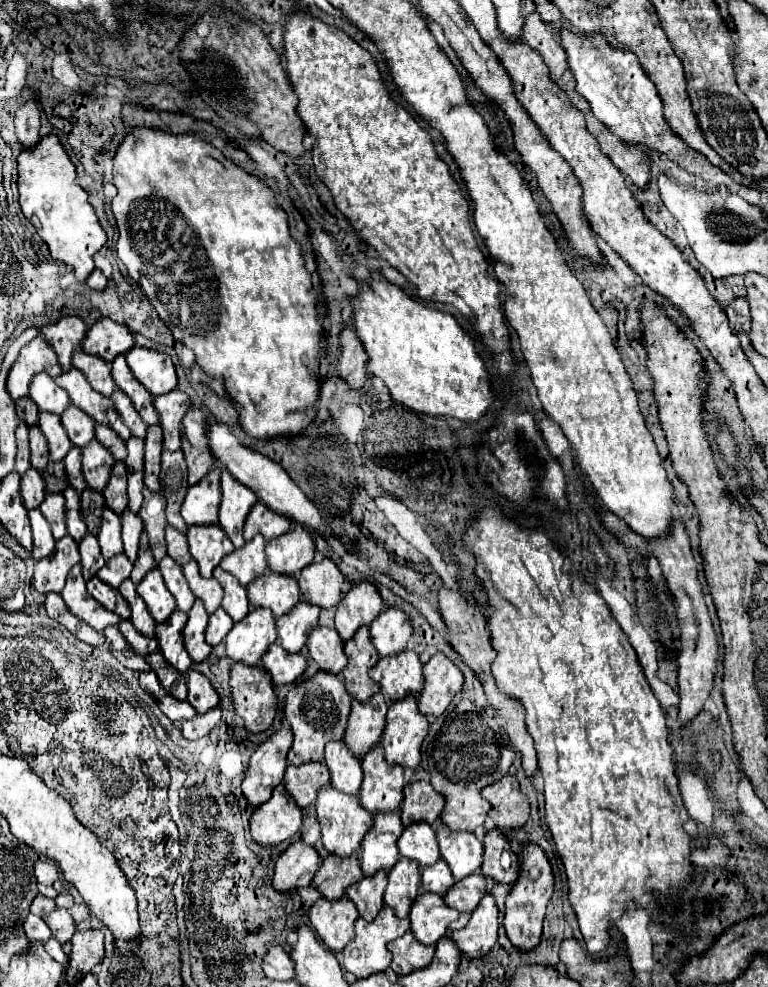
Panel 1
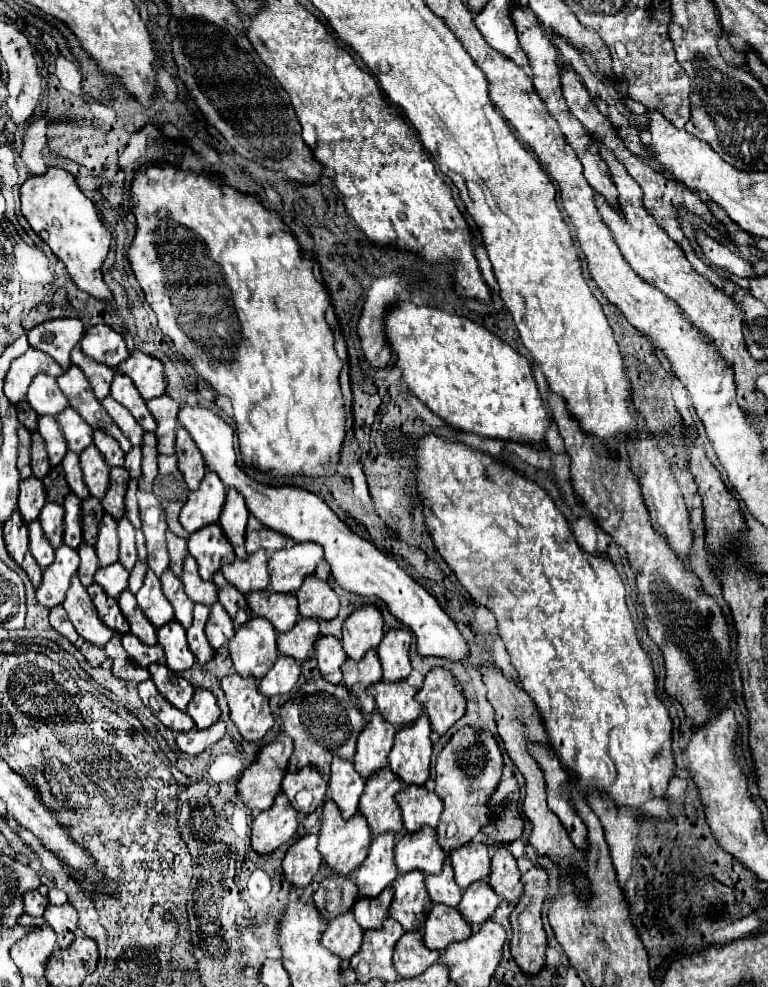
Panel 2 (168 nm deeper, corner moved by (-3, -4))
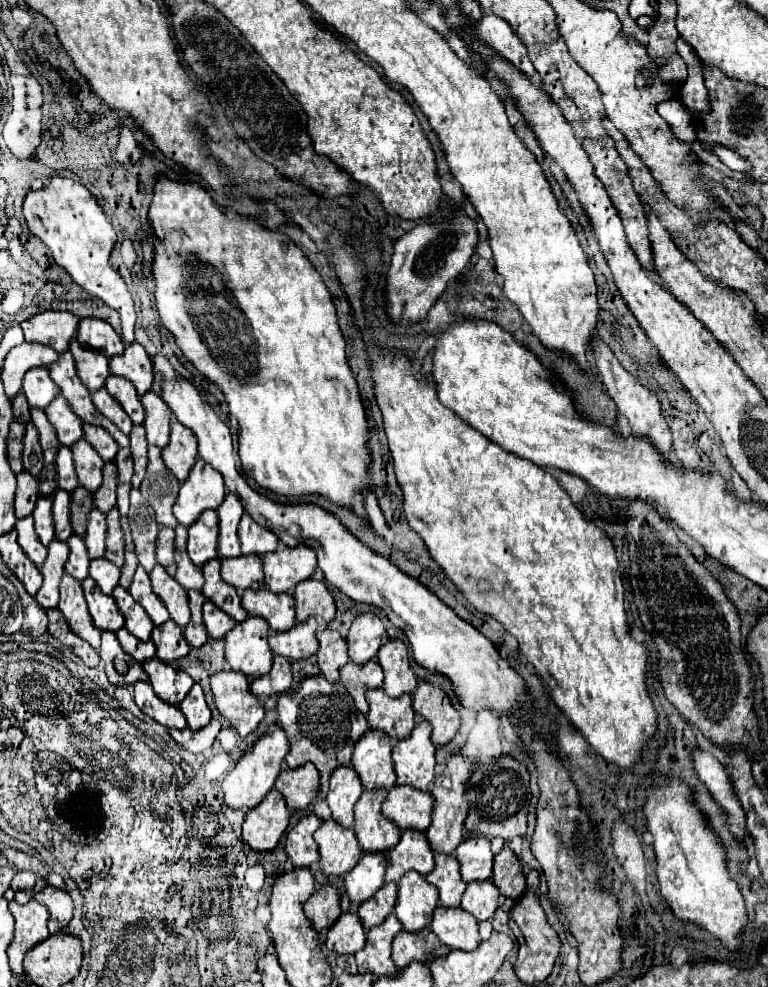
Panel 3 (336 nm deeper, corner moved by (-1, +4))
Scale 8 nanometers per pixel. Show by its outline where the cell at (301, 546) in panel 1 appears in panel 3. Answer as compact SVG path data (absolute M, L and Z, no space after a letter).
M299 545L295 549L285 547L263 555L265 585L275 593L291 593L299 581L305 581L317 569L315 549Z

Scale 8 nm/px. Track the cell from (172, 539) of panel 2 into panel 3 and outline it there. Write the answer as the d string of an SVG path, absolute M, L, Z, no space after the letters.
M161 527L159 537L157 537L157 563L165 567L165 571L173 577L177 571L175 559L173 559L173 541L175 541L175 531L169 527Z

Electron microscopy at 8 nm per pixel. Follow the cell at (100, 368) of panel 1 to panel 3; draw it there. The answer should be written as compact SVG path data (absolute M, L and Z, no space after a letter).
M71 339L69 351L73 353L77 373L81 381L87 385L87 389L93 393L105 387L105 381L109 377L109 359L103 357L103 353L95 353L87 347L81 347L77 339Z

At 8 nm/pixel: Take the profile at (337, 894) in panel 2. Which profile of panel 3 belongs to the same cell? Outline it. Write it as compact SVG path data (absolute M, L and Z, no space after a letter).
M323 885L305 903L305 915L317 931L331 927L341 915L341 893L335 885Z

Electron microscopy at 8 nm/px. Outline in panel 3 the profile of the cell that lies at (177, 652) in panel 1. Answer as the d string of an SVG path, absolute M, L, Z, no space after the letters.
M167 621L159 627L153 629L151 633L151 641L157 647L157 657L165 663L171 663L175 659L181 659L189 653L189 643L183 637L183 631L179 625L175 625L175 621Z

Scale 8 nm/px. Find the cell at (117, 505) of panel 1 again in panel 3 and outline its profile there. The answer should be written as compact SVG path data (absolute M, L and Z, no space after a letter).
M105 463L105 467L103 467L103 483L93 493L95 507L101 513L109 513L115 507L115 503L117 503L115 489L117 489L117 465L115 463Z

